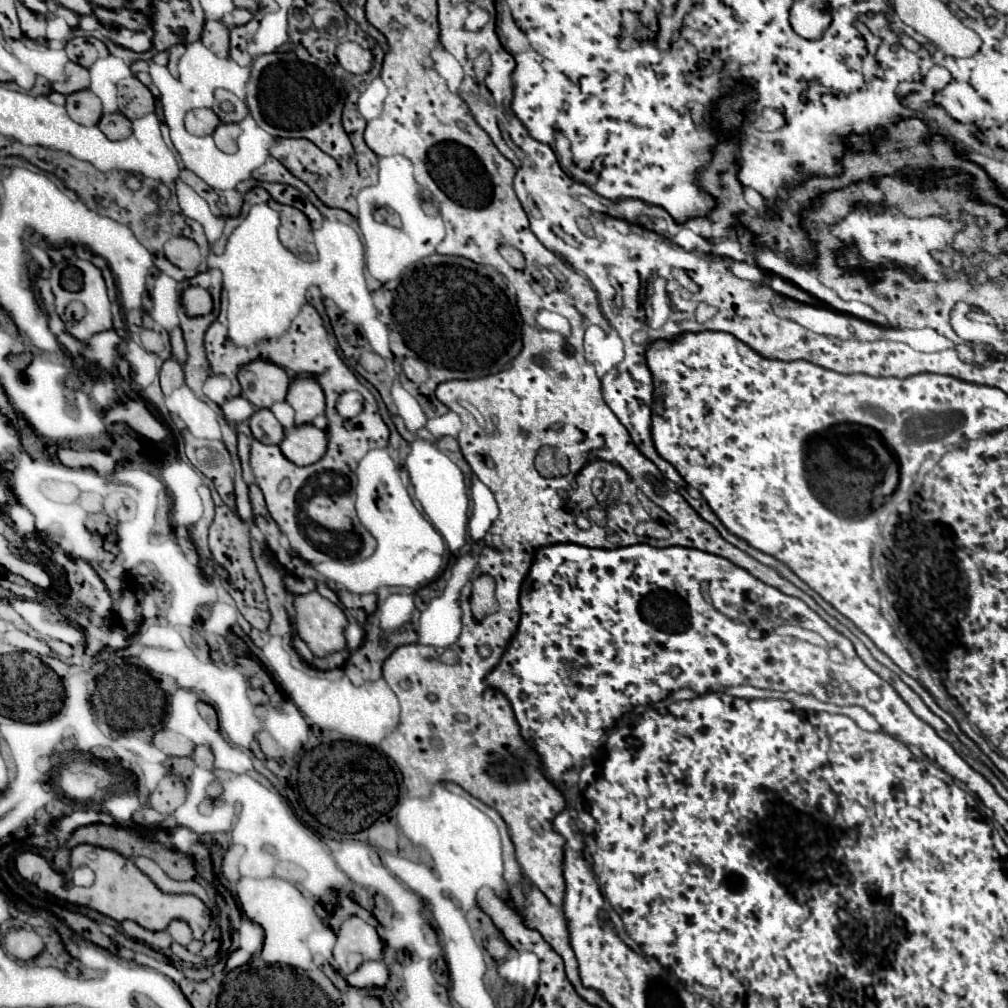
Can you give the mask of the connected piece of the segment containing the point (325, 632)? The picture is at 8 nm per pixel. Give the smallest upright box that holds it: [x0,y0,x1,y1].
[294,592,348,658]

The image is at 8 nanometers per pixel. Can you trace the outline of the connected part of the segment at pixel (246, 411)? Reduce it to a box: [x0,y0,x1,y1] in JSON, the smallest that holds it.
[220,396,254,424]

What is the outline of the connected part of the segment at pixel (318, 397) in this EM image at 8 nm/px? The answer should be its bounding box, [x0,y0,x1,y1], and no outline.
[286,376,324,424]

